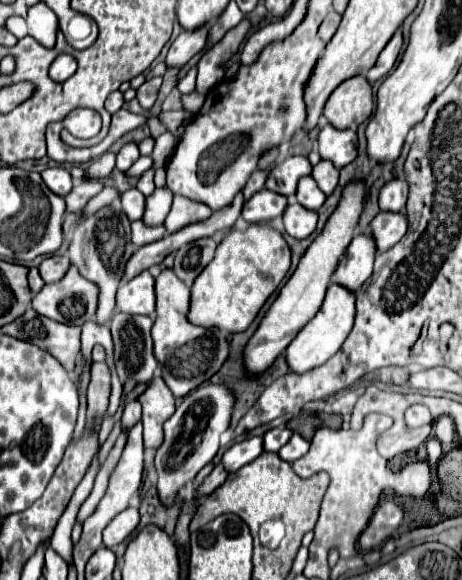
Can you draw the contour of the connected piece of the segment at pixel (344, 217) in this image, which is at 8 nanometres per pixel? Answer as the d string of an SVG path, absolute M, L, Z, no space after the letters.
M347 187L347 191L343 191L343 203L339 203L335 213L327 221L323 233L311 243L307 253L301 257L295 273L283 285L279 297L275 299L271 309L265 313L259 329L249 339L249 343L245 347L245 359L247 359L247 367L251 367L251 371L263 371L263 367L267 367L267 363L271 363L271 359L275 359L275 355L283 353L287 349L287 345L291 343L291 339L295 339L295 335L299 333L299 327L303 327L303 323L307 323L307 319L311 319L311 315L315 315L315 311L321 307L329 277L331 277L333 269L337 267L339 259L343 257L347 243L351 243L351 237L353 237L355 225L361 217L365 199L367 199L365 195L359 195L359 187Z

